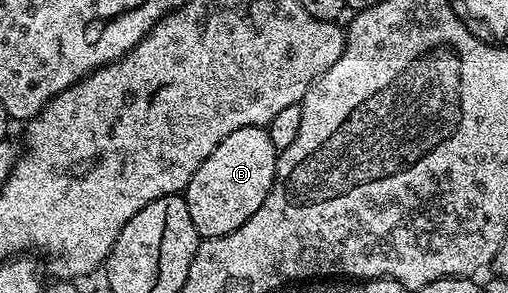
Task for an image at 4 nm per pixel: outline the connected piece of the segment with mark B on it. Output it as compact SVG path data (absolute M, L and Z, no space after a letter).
M246 127L237 129L237 133L229 133L229 137L205 157L185 192L189 217L193 217L193 225L203 239L221 237L233 233L233 229L241 229L241 225L261 209L275 180L276 162L275 146L262 127Z

